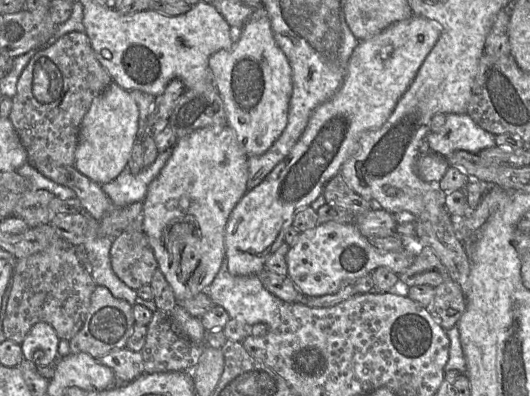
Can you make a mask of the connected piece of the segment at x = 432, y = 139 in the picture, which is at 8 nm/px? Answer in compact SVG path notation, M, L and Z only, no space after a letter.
M466 113L447 114L442 130L429 132L426 139L431 152L444 157L457 150L478 154L496 146L495 135L478 126Z

